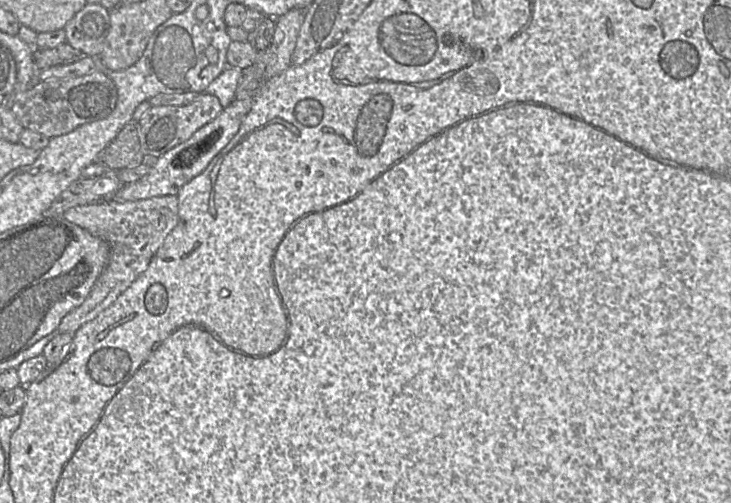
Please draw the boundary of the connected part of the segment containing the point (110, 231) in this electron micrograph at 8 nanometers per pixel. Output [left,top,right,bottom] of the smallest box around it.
[58,195,178,334]

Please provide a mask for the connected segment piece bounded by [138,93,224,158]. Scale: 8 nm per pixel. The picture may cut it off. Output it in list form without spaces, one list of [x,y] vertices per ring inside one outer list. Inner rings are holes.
[[[200,93],[188,105],[151,107],[138,121],[143,155],[160,157],[176,145],[189,139],[199,128],[217,117],[223,109],[218,98],[207,93]]]

